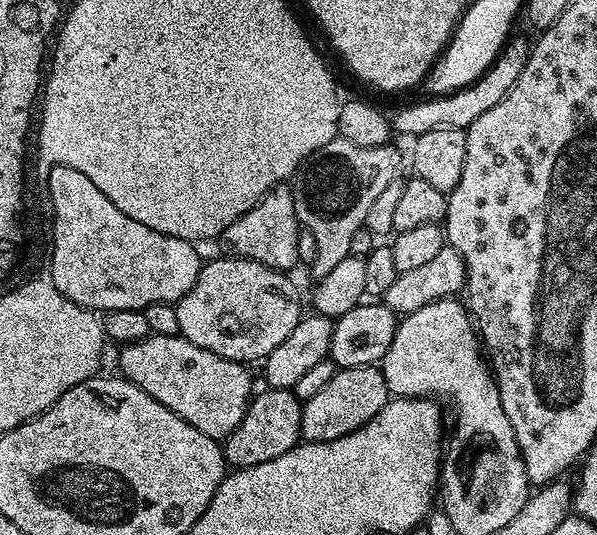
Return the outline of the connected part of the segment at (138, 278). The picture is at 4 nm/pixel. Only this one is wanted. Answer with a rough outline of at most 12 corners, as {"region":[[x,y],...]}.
{"region":[[108,198],[52,228],[51,283],[100,314],[175,305],[193,241]]}

